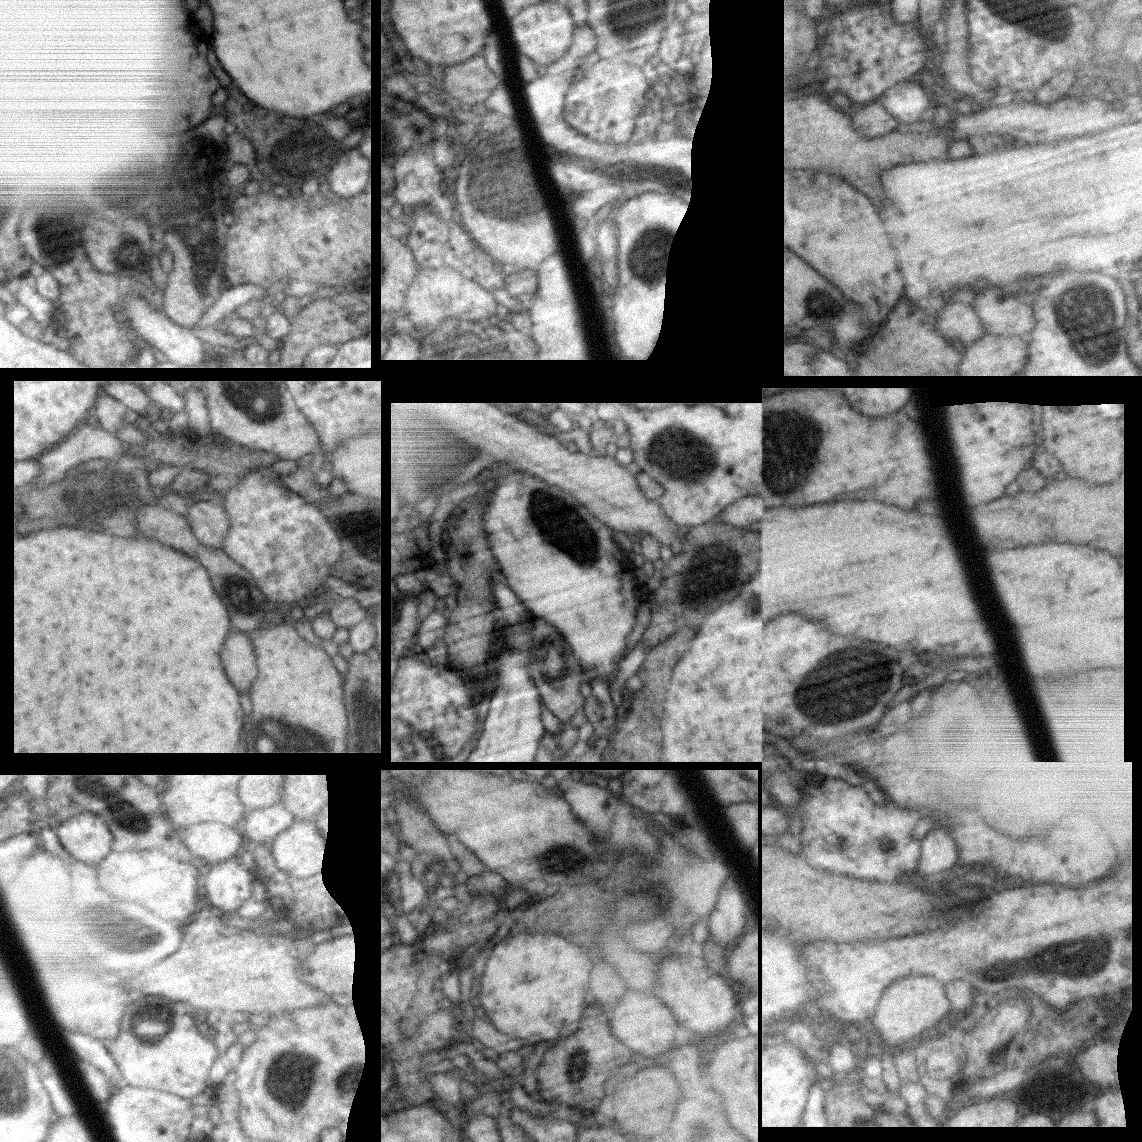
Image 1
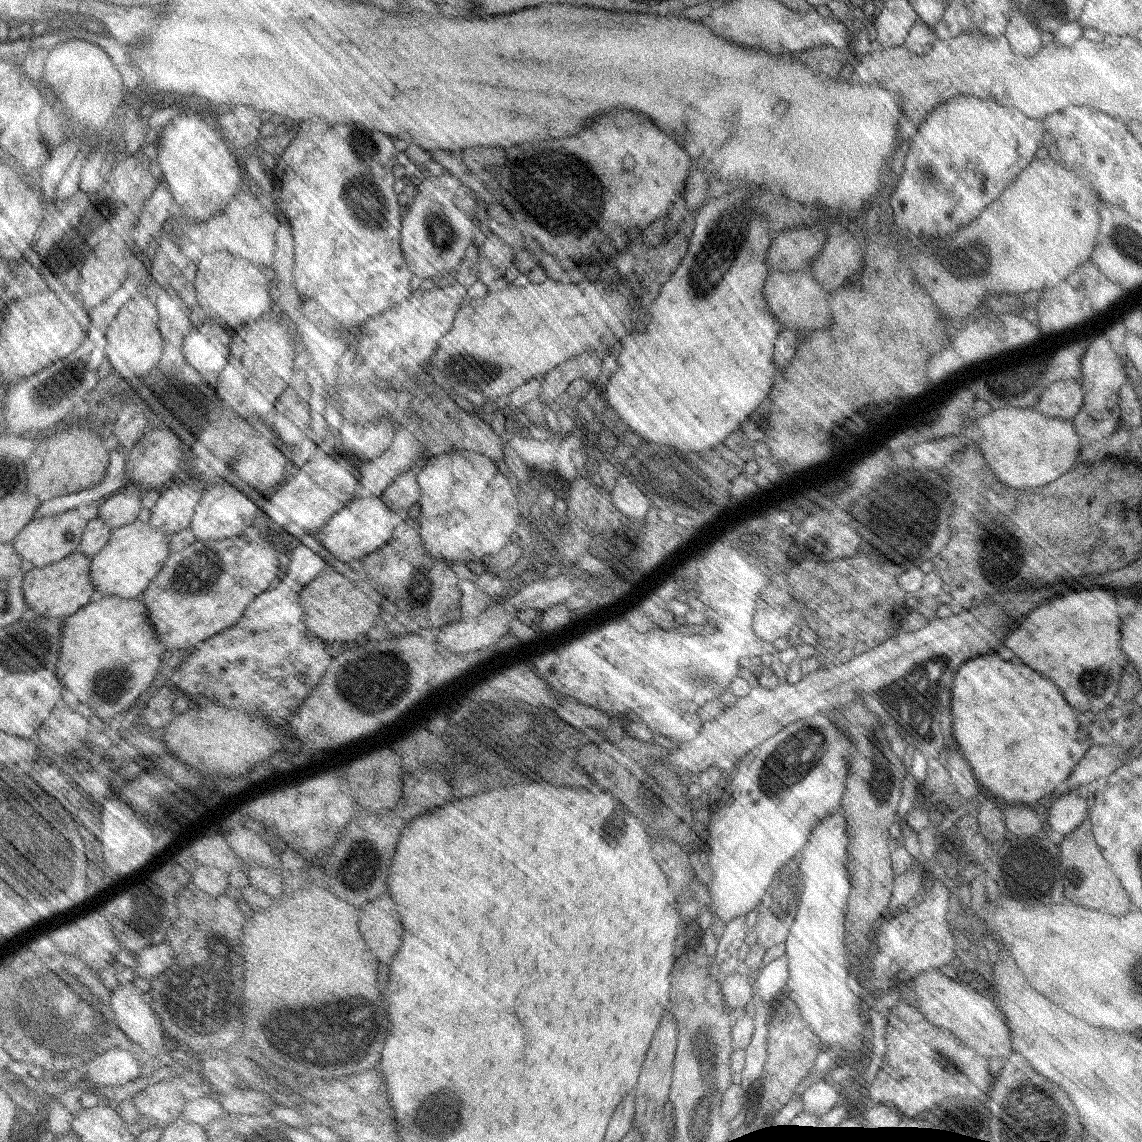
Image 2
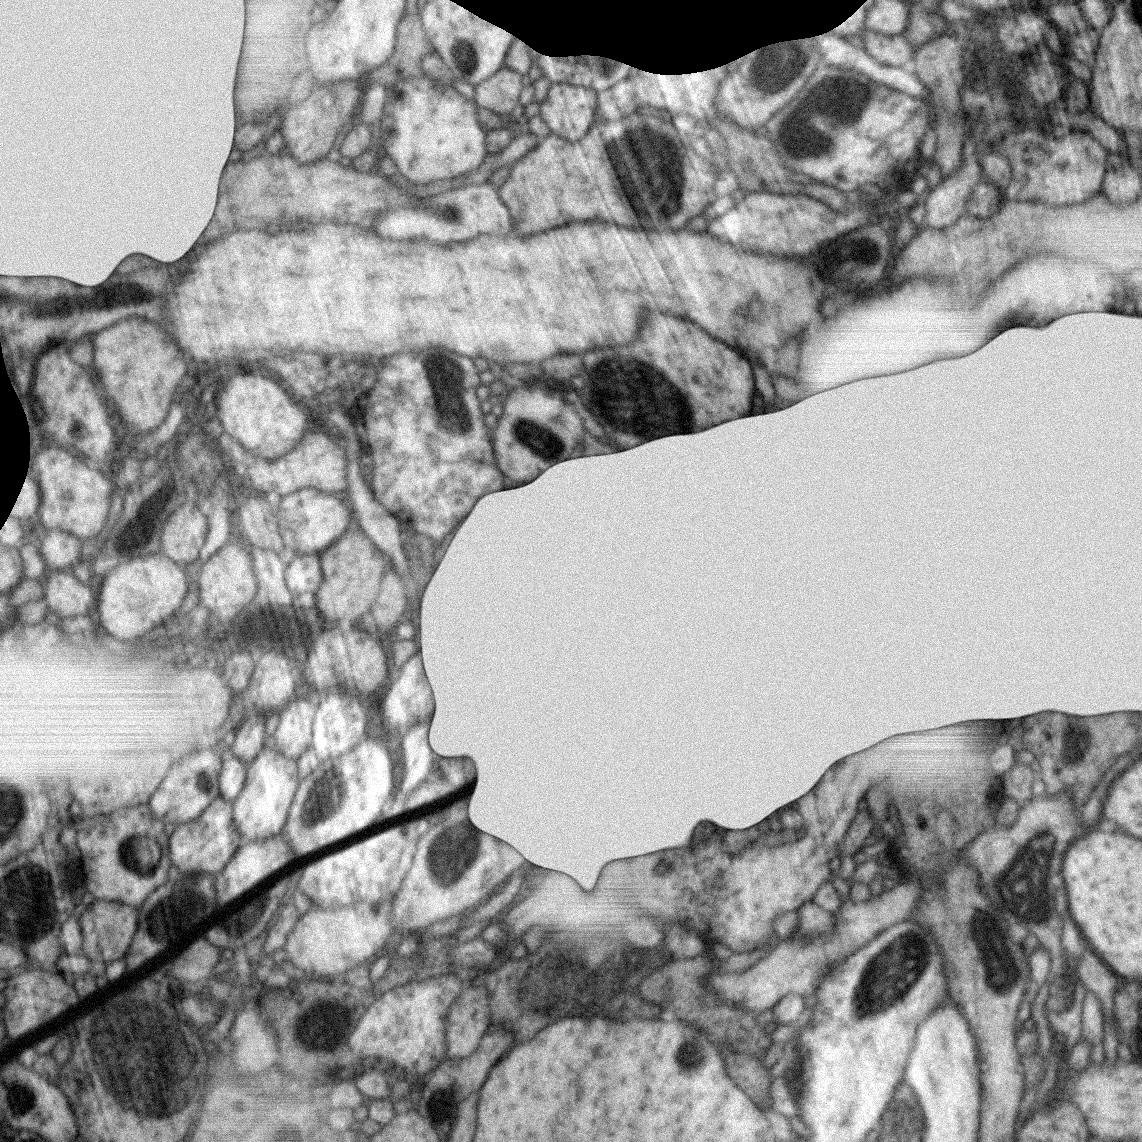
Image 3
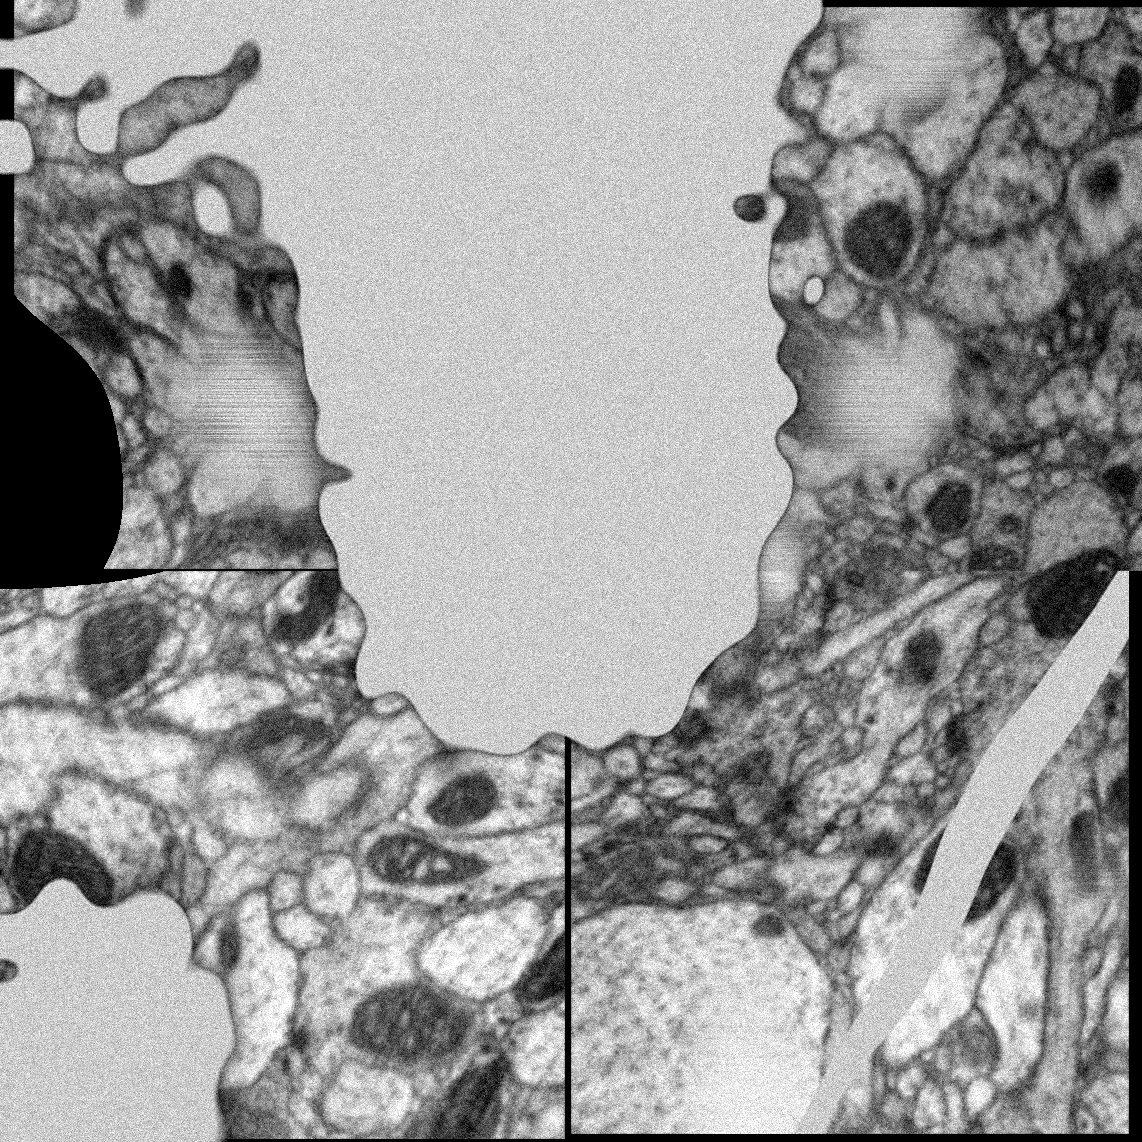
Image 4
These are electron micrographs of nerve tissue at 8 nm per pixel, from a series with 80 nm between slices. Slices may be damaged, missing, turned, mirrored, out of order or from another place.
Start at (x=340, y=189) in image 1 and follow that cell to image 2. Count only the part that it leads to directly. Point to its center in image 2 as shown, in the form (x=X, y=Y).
(x=629, y=499)

